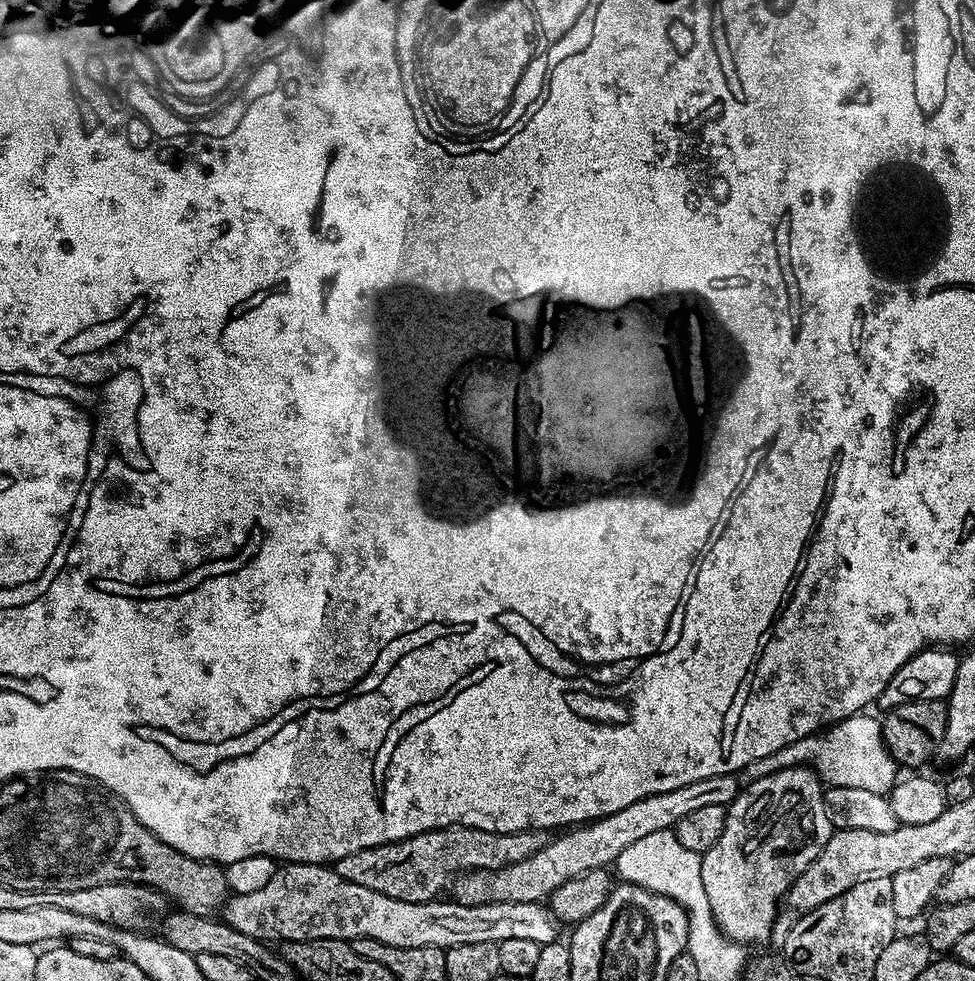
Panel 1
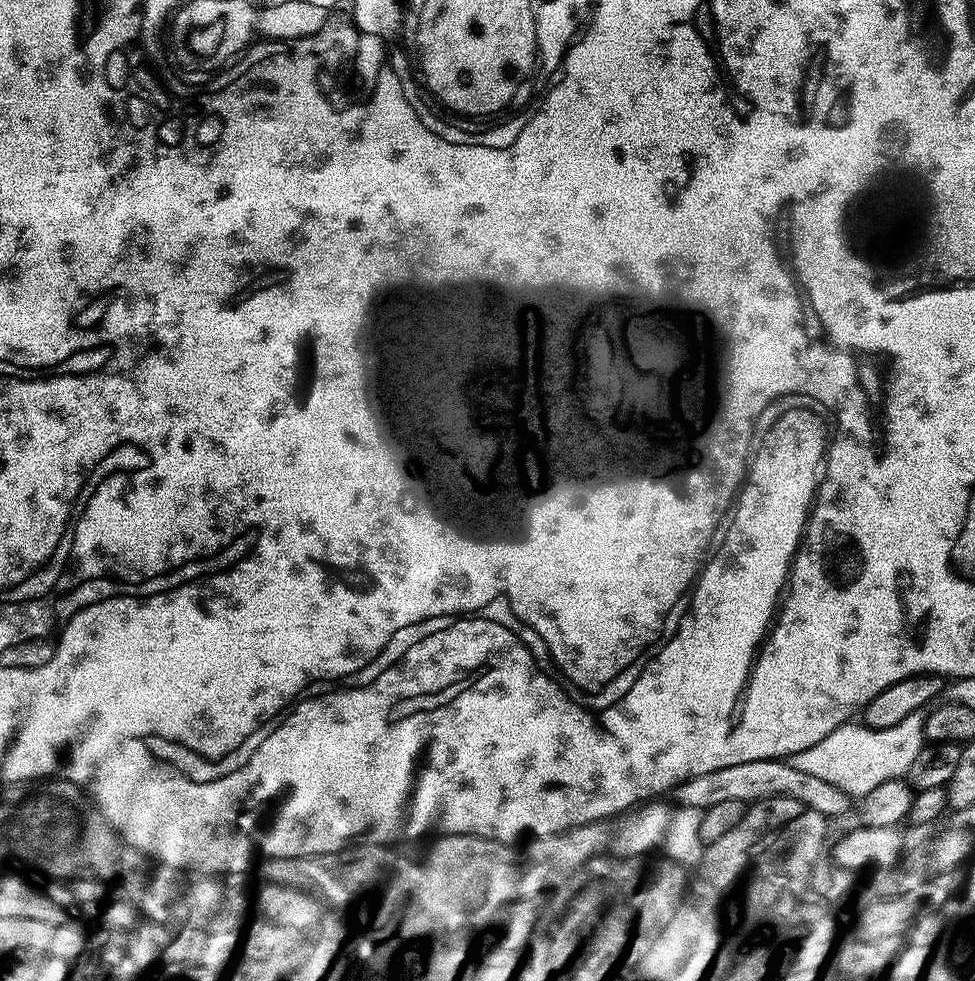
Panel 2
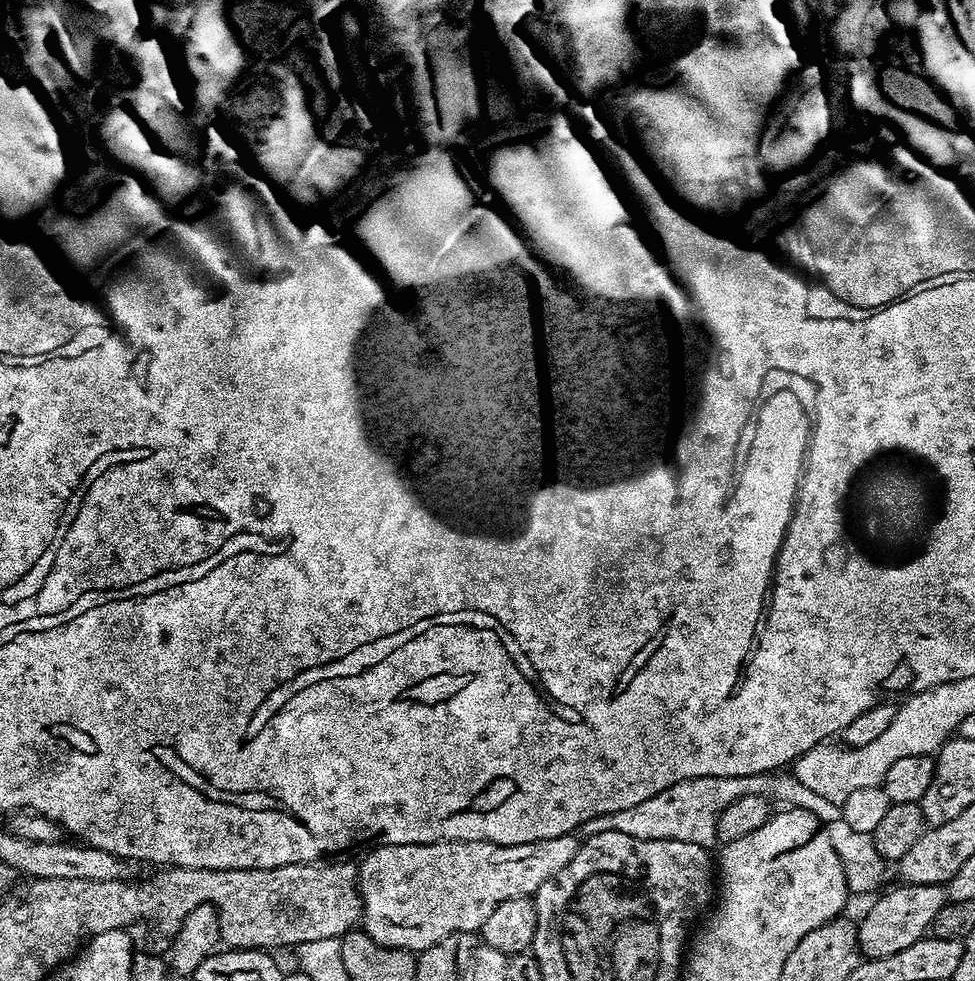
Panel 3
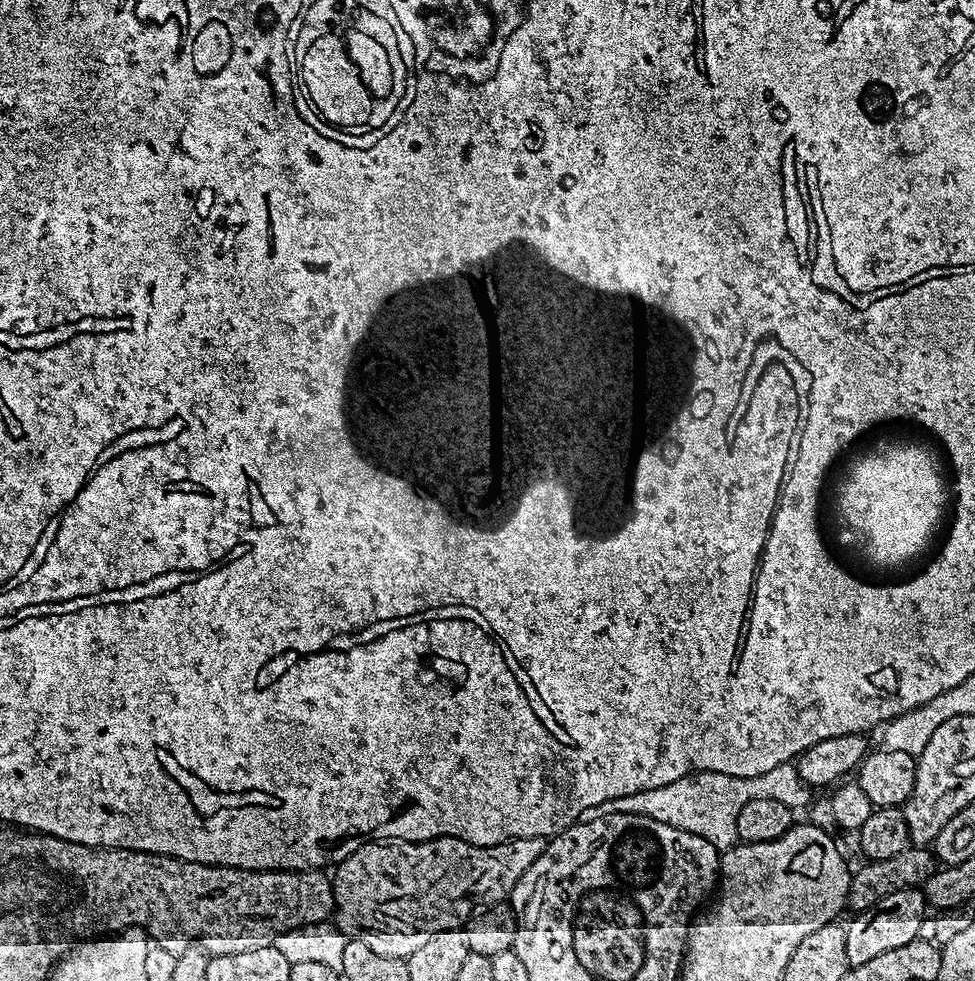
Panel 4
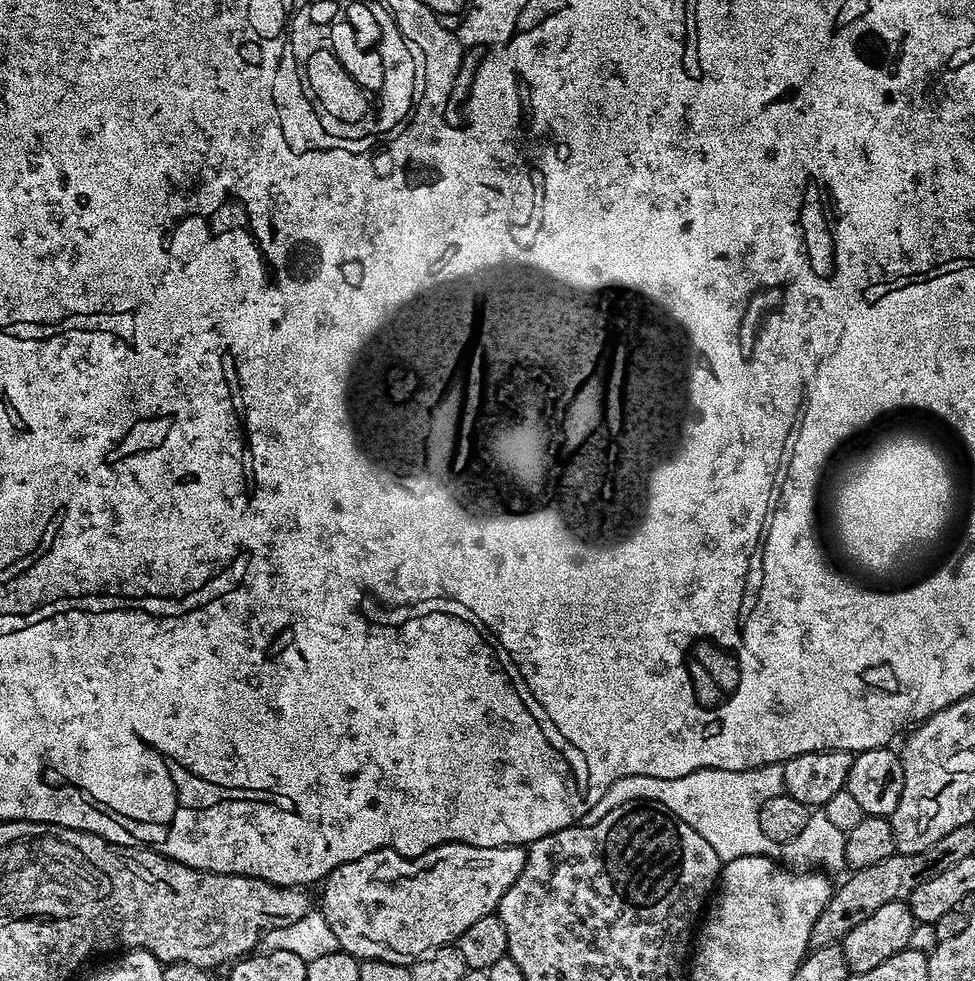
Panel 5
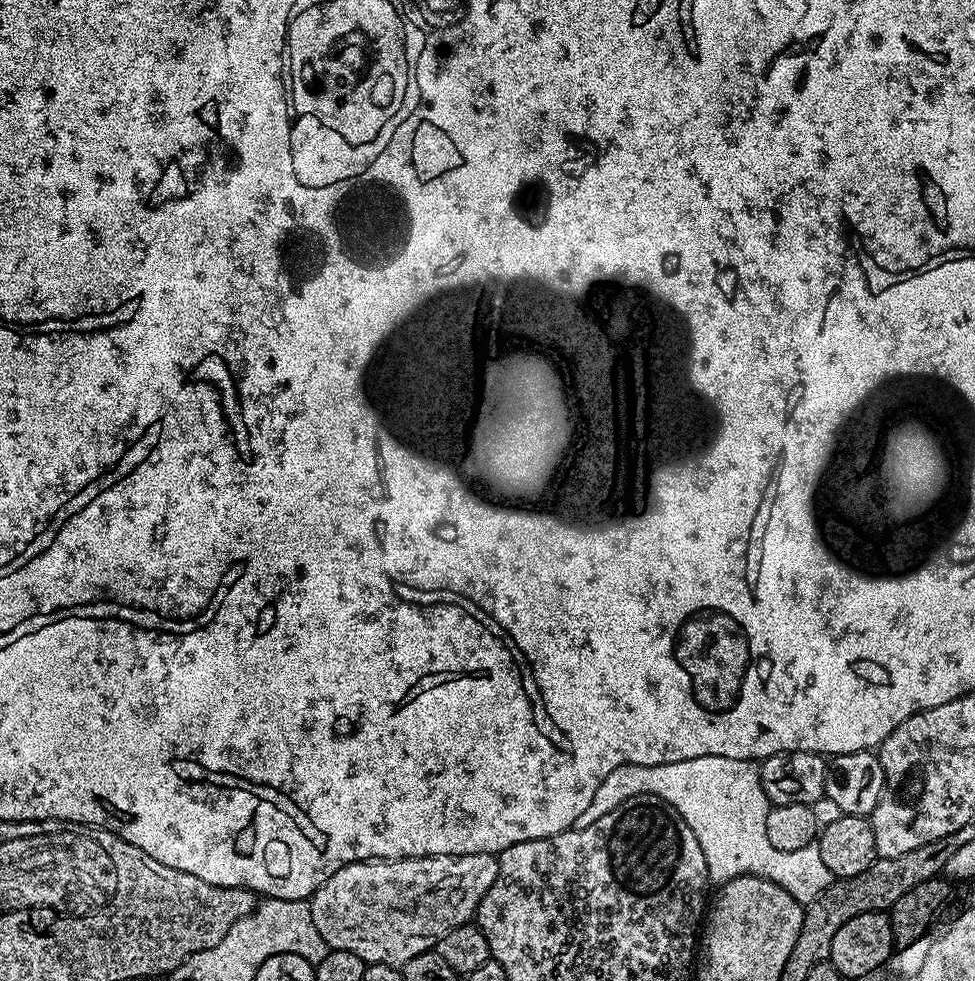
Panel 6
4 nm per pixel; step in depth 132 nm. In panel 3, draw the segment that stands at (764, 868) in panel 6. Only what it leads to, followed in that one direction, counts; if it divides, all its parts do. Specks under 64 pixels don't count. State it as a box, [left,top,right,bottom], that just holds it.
[618,766,841,846]

